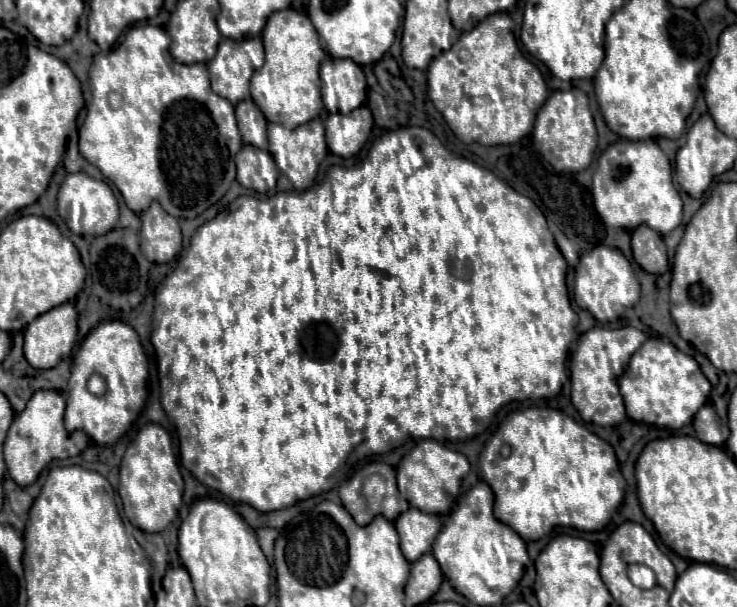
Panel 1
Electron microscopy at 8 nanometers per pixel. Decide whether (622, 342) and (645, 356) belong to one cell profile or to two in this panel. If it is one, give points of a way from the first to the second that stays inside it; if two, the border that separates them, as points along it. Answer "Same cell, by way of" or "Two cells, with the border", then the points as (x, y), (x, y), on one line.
Two cells, with the border (628, 419), (619, 390), (618, 379), (623, 375), (632, 355), (642, 346), (647, 336)

